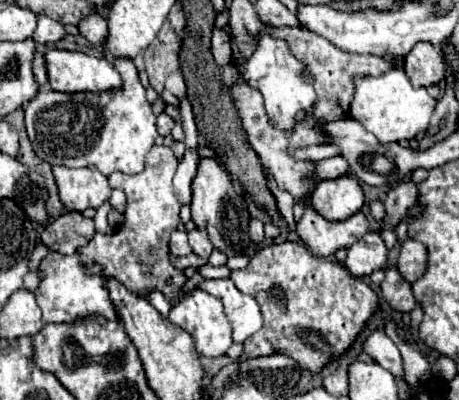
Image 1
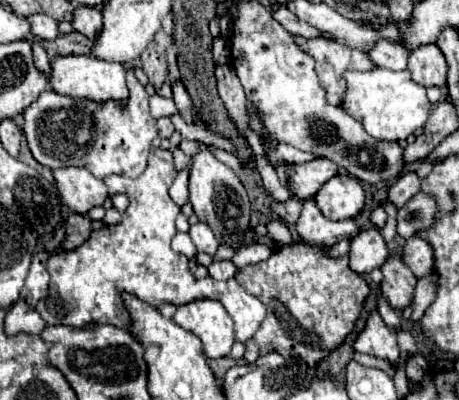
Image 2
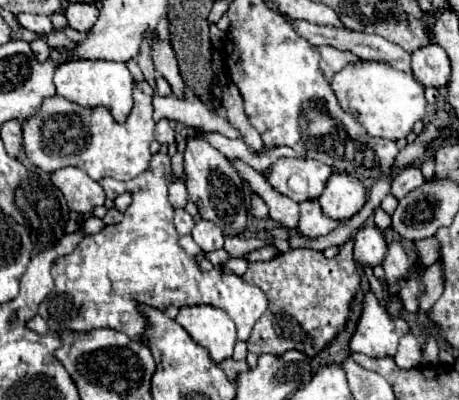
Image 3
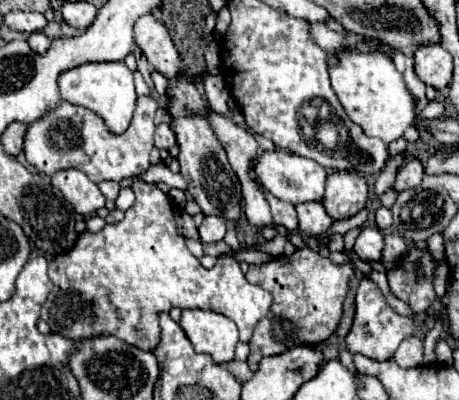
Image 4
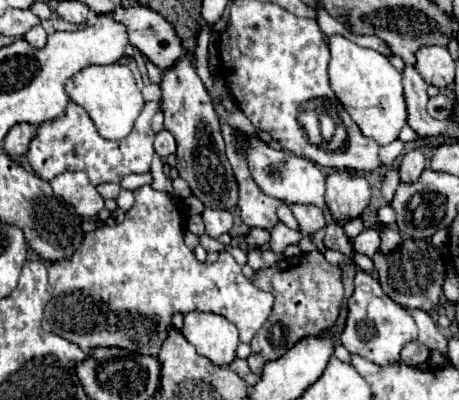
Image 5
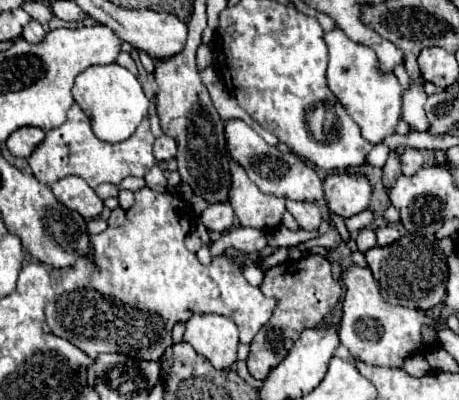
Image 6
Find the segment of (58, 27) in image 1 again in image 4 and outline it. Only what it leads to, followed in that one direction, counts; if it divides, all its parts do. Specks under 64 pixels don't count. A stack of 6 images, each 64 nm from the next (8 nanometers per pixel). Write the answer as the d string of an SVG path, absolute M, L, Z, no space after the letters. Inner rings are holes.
M8 12L6 14L6 26L18 32L40 32L44 30L48 24L48 20L44 18L44 14L36 14L36 12Z

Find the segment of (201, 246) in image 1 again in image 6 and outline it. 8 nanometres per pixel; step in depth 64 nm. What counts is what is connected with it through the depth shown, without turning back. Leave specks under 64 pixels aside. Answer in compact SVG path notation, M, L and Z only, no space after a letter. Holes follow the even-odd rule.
M220 202L220 204L210 204L202 214L200 214L204 226L210 232L226 232L234 224L234 210L230 202Z

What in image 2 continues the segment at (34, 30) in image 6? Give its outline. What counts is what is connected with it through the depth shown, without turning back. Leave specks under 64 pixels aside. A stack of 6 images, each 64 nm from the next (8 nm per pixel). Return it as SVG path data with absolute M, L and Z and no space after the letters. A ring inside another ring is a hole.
M34 42L32 50L34 50L36 68L40 68L40 72L44 72L44 74L50 74L50 58L48 58L46 50L40 46L40 42Z

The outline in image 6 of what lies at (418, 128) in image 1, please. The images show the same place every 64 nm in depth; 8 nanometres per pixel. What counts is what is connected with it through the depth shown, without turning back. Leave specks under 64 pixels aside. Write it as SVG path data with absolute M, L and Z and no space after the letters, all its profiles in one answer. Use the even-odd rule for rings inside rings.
M340 28L326 32L324 40L326 40L328 52L330 52L326 78L328 78L328 86L330 86L332 94L340 100L344 110L360 126L362 136L372 144L380 144L386 136L392 136L396 132L396 124L402 118L400 116L402 86L400 86L396 74L380 70L376 52L364 44L352 42Z

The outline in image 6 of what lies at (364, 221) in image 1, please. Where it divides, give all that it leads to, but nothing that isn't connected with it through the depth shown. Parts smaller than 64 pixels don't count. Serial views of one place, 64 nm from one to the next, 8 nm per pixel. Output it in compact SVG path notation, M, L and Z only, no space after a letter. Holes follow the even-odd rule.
M286 200L286 210L296 218L296 222L300 224L302 230L316 230L322 224L322 214L320 208L312 202L294 202L294 200Z

